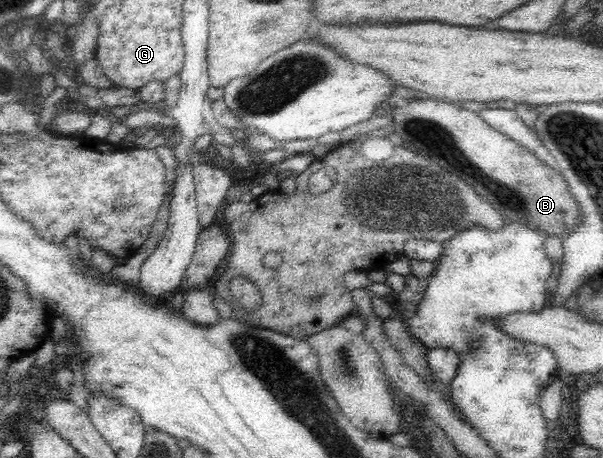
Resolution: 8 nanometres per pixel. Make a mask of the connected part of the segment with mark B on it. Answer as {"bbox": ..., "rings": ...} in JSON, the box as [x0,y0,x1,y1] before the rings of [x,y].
{"bbox":[391,96,580,235],"rings":[[[423,96],[422,98],[407,101],[403,107],[391,108],[393,117],[393,131],[405,143],[415,145],[413,151],[429,157],[431,161],[439,163],[445,171],[461,177],[465,183],[473,185],[473,189],[483,195],[497,211],[504,217],[504,223],[519,222],[547,235],[569,235],[580,224],[580,211],[577,200],[573,198],[568,183],[562,174],[555,168],[543,163],[527,148],[519,145],[515,140],[502,135],[492,129],[476,111],[459,109],[453,103],[445,103],[437,98]]]}

